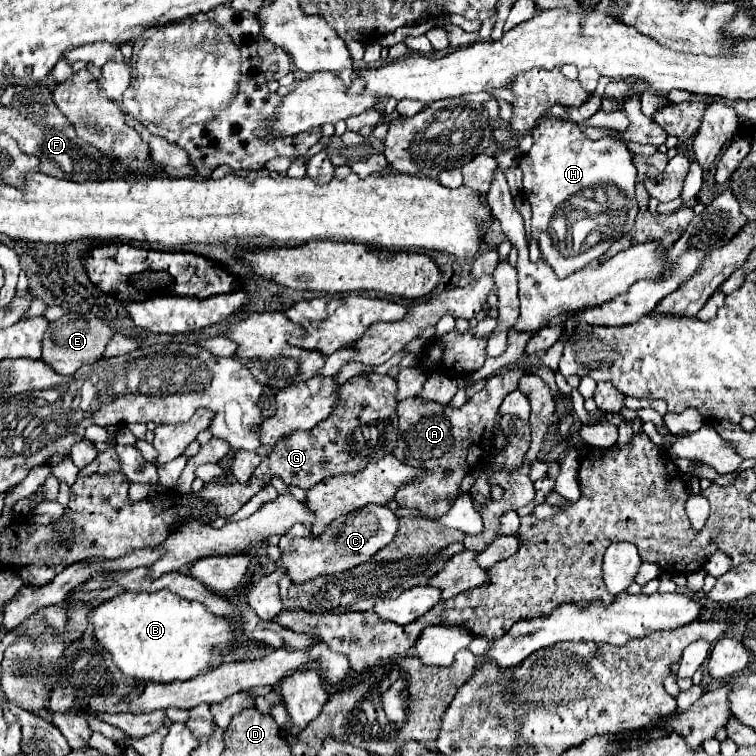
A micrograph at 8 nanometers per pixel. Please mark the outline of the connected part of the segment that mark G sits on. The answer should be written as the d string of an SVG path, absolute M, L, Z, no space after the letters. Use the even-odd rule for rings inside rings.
M359 374L349 378L339 388L339 402L335 404L329 418L319 422L313 430L297 430L283 436L275 444L271 454L259 464L253 476L263 480L271 476L281 476L289 486L311 488L323 478L329 478L331 474L347 474L347 472L355 474L355 470L367 466L367 462L377 454L375 448L369 448L367 444L383 444L383 456L391 454L397 442L395 394L397 394L397 382L391 376ZM377 422L379 422L377 438L363 436L363 430Z

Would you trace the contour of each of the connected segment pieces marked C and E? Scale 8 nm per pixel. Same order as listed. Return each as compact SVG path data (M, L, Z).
M367 504L353 514L337 518L323 534L311 536L311 530L303 524L295 524L287 534L279 540L281 550L281 566L287 570L287 576L293 584L303 584L307 580L319 576L331 576L345 570L351 570L363 562L367 562L375 552L391 544L399 528L399 520L387 506Z
M65 316L59 320L49 322L49 328L45 332L43 338L43 354L41 360L51 366L57 374L61 376L71 376L75 374L81 366L85 364L93 364L95 360L99 360L103 356L103 350L107 346L107 342L111 340L113 330L99 318L77 318L77 320L67 320Z

